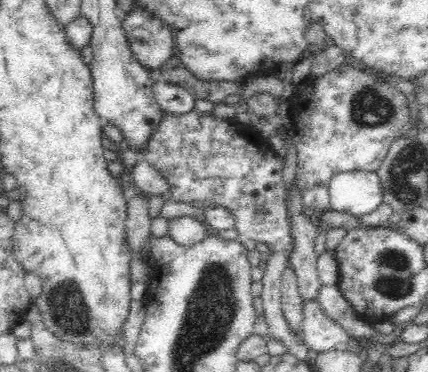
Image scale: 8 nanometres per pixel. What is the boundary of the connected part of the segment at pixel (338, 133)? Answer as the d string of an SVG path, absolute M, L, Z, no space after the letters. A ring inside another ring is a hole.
M347 63L294 85L287 102L291 108L289 134L297 162L294 186L301 195L302 206L313 208L317 213L330 208L328 186L335 174L376 172L391 143L402 136L401 130L411 120L411 100L401 86L392 86L383 78Z

